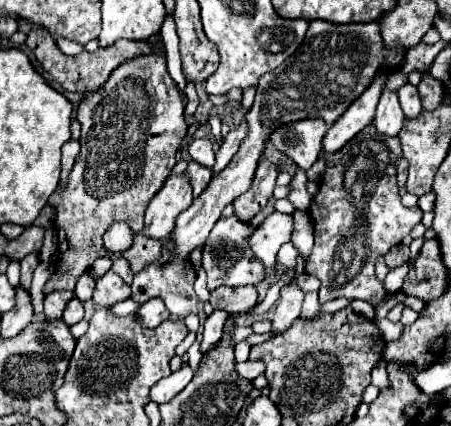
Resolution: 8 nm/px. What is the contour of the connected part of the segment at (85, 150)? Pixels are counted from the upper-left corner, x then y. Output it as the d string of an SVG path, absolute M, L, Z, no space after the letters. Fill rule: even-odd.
M160 34L150 42L150 50L120 64L98 90L86 92L78 106L76 116L82 126L80 154L76 156L64 192L56 190L48 200L56 208L54 222L60 240L60 262L44 286L44 294L52 290L74 290L78 276L90 270L92 262L100 256L110 256L112 260L122 256L134 272L140 272L162 256L162 242L140 234L142 216L146 204L174 168L176 152L186 136L188 124L182 94L166 70ZM114 222L126 222L134 232L132 246L120 254L102 248L102 236Z

